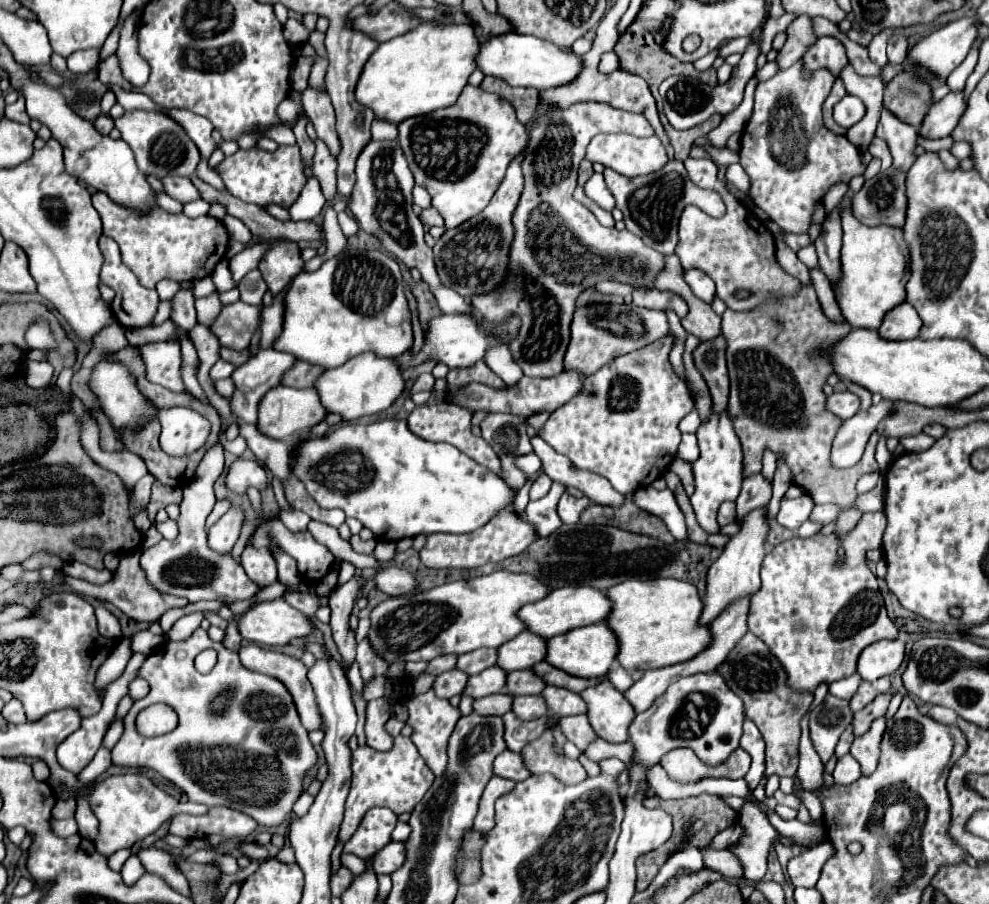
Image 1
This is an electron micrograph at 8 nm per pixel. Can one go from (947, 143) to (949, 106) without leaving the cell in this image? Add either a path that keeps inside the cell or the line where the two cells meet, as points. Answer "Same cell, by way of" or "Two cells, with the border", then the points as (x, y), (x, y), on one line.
Two cells, with the border (918, 137), (925, 139), (928, 138), (931, 140), (938, 140), (946, 138), (951, 135)

